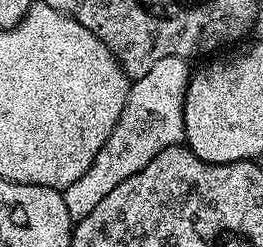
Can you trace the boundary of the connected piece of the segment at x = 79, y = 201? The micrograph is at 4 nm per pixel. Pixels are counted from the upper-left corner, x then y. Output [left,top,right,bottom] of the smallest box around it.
[62,57,189,221]

